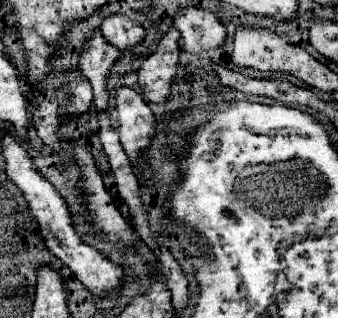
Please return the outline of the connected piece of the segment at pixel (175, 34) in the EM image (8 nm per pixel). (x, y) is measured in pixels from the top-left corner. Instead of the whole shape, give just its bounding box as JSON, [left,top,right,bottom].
[137,29,179,103]

